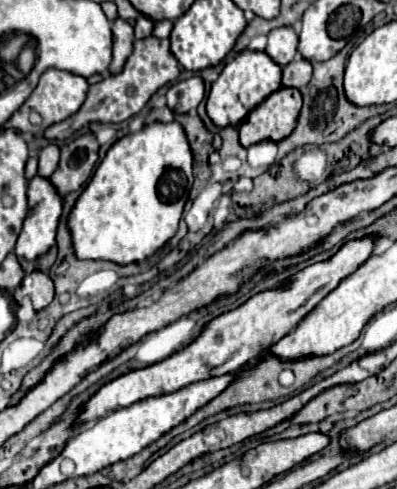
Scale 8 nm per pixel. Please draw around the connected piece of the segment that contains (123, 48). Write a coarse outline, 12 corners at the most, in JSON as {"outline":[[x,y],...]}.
{"outline":[[118,17],[112,23],[114,59],[118,73],[132,53],[134,29]]}

